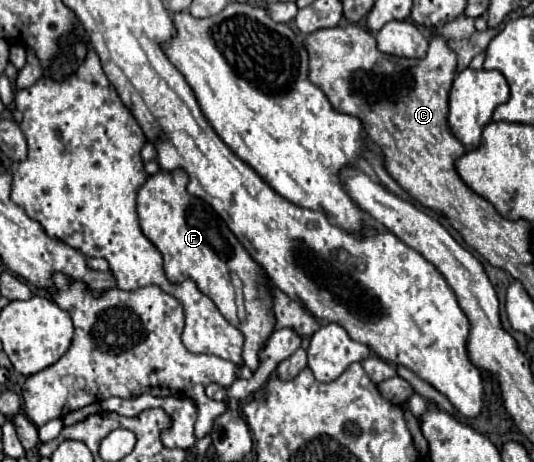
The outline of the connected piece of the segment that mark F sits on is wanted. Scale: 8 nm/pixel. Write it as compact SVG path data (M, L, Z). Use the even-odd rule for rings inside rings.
M160 170L154 176L148 176L148 180L138 190L140 228L142 228L144 236L162 252L162 256L164 256L164 272L166 272L168 280L178 284L178 282L182 282L186 278L192 278L196 282L196 286L206 296L210 296L214 300L214 304L224 314L224 318L242 330L242 334L246 336L242 358L244 358L244 364L254 372L258 368L258 350L262 348L262 344L266 342L266 338L270 336L270 332L274 330L274 324L276 324L276 318L274 318L274 312L272 312L272 292L268 288L268 276L250 258L250 254L244 250L244 246L234 238L234 234L228 230L228 226L222 222L222 218L206 202L202 202L202 208L196 208L196 206L200 206L200 200L188 194L186 184L188 184L188 178L186 178L184 170L174 170L170 174ZM230 270L234 270L240 276L242 284L244 284L244 322L240 320L238 304L234 300L234 286L230 282Z

